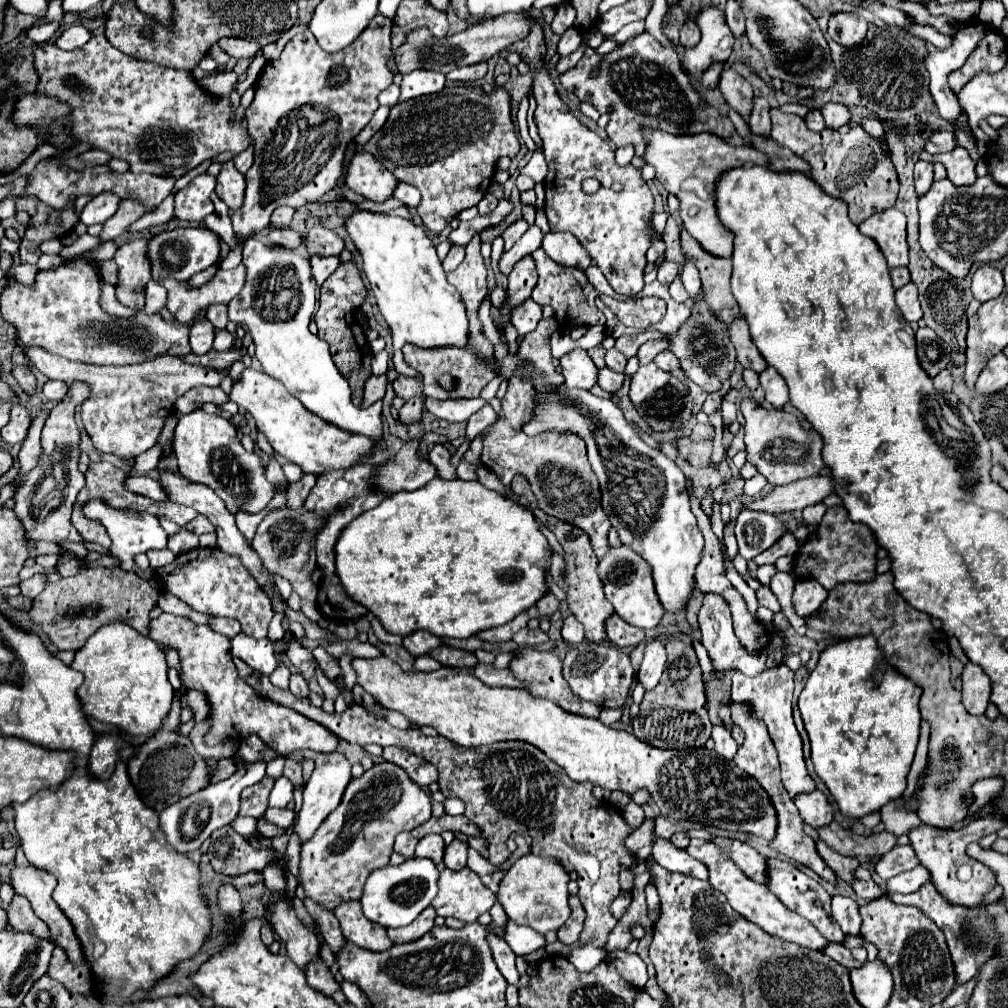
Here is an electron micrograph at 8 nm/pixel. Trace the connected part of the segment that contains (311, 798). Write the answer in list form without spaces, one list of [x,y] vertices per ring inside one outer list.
[[[309,749],[297,750],[285,755],[285,757],[299,761],[309,759],[315,762],[315,770],[313,770],[311,778],[305,784],[303,808],[299,812],[299,820],[297,820],[297,826],[295,826],[295,832],[299,834],[301,842],[305,842],[305,840],[309,840],[313,836],[313,832],[321,826],[321,822],[339,806],[343,792],[345,792],[347,784],[351,782],[351,762],[343,754],[339,754],[339,752],[325,754],[317,753]]]

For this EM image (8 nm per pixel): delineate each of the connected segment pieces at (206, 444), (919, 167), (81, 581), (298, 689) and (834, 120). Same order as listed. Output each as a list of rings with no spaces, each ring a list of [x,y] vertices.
[[[201,408],[179,416],[173,432],[173,452],[179,460],[179,472],[191,482],[213,488],[233,514],[237,510],[259,512],[273,498],[275,486],[265,480],[261,458],[243,450],[235,426],[223,416],[207,414]]]
[[[917,160],[915,162],[915,188],[917,188],[917,194],[927,192],[927,188],[931,186],[933,166],[935,166],[935,162],[931,162],[931,160]]]
[[[85,568],[81,574],[71,578],[61,578],[59,582],[49,582],[47,588],[33,600],[33,608],[29,610],[31,618],[47,632],[51,642],[59,650],[79,650],[83,644],[103,626],[113,622],[125,622],[135,628],[139,634],[149,634],[149,613],[157,605],[159,591],[152,588],[147,580],[139,578],[135,572],[123,572],[123,568]]]
[[[291,674],[291,680],[289,680],[289,690],[299,696],[299,698],[305,698],[309,694],[309,688],[307,688],[307,682],[303,680],[301,674]]]
[[[825,104],[821,106],[821,114],[825,118],[825,124],[827,128],[839,128],[839,126],[845,126],[849,122],[849,112],[843,104]]]

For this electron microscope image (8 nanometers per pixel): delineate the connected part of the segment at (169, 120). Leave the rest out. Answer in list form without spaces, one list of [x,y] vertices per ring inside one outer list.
[[[93,36],[83,48],[73,52],[63,52],[55,44],[41,44],[33,54],[35,72],[39,76],[37,94],[45,94],[49,98],[57,98],[71,108],[71,136],[75,144],[89,142],[91,148],[103,150],[113,158],[121,158],[129,162],[129,172],[133,174],[155,174],[155,176],[171,176],[181,178],[189,170],[197,168],[203,160],[215,158],[221,152],[239,154],[247,146],[251,146],[251,138],[247,130],[237,126],[237,120],[245,116],[245,110],[239,106],[235,112],[235,126],[229,124],[229,98],[221,98],[213,104],[213,98],[205,94],[183,70],[163,68],[159,64],[143,62],[133,56],[127,56],[113,48],[105,36]]]

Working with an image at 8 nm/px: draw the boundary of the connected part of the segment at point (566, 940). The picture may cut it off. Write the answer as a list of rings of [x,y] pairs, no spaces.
[[[569,896],[569,906],[571,906],[571,916],[557,932],[557,938],[563,944],[575,944],[577,942],[577,938],[583,930],[583,920],[585,920],[585,910],[583,910],[577,896]]]

